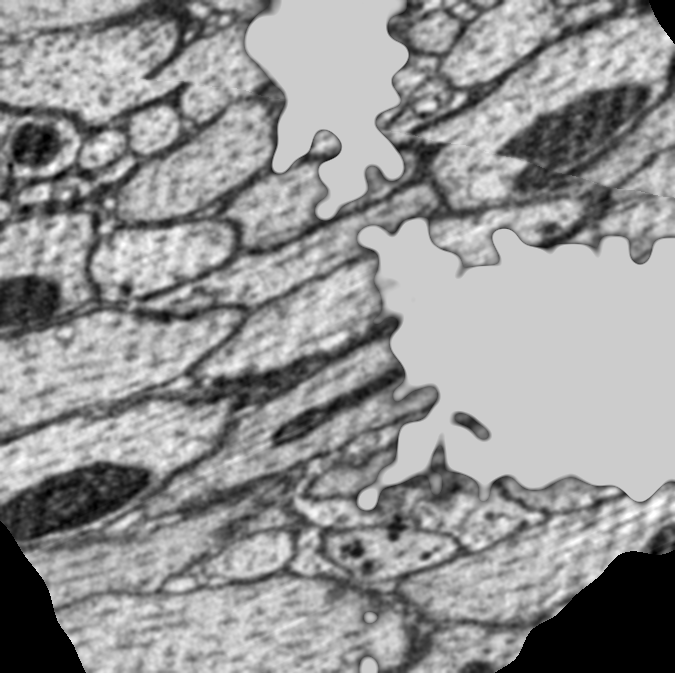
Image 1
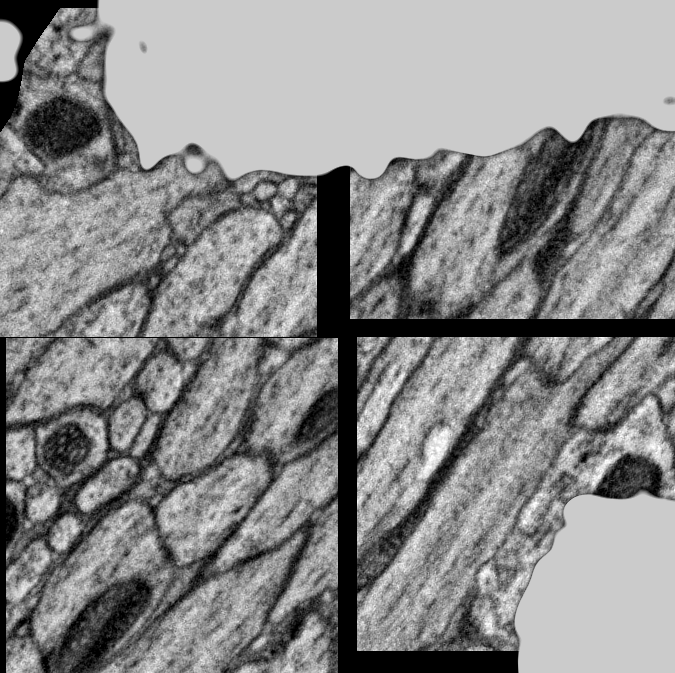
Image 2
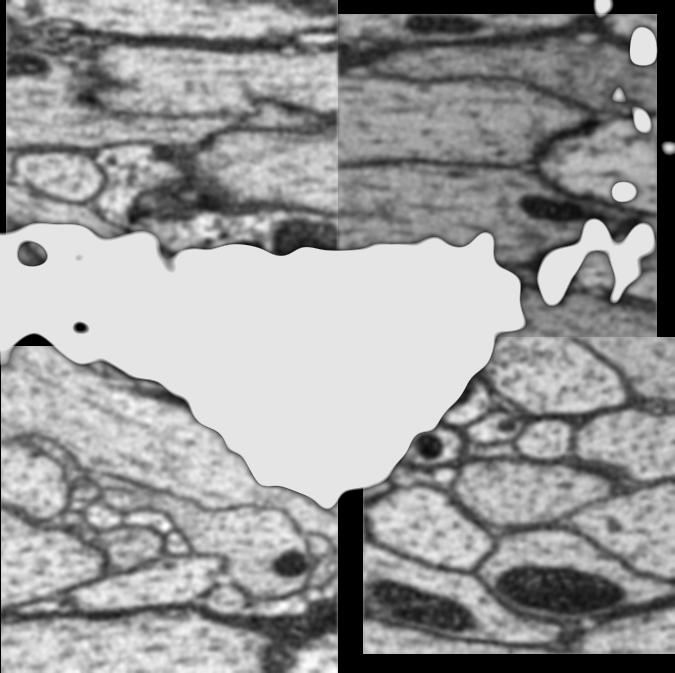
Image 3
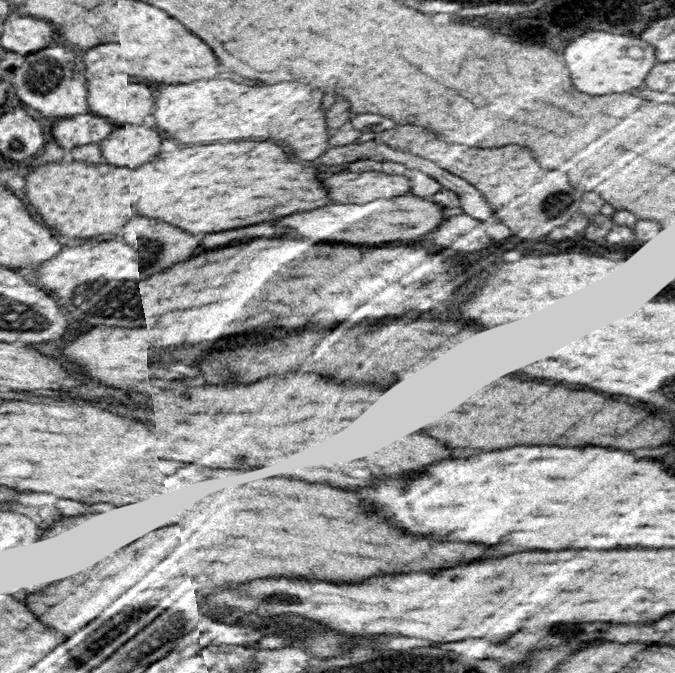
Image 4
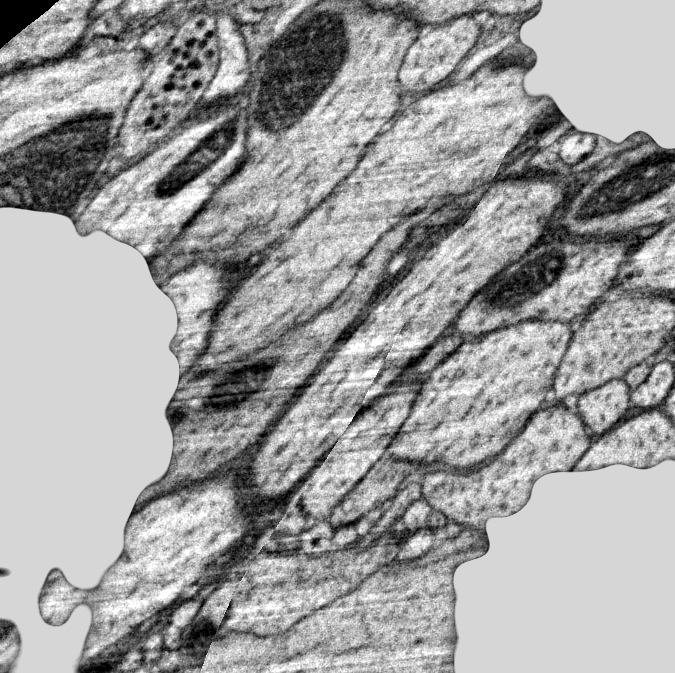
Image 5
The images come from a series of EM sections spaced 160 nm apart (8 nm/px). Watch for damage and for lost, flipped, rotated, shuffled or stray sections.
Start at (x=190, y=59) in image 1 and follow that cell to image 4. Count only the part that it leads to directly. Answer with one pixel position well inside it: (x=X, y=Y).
(x=215, y=111)

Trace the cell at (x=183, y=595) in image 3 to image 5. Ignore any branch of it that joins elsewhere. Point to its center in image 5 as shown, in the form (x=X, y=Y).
(x=328, y=479)

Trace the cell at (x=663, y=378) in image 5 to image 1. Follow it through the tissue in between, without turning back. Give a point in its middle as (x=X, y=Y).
(x=97, y=152)

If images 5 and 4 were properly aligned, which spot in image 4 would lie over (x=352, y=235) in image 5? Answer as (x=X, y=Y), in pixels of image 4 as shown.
(x=163, y=416)

